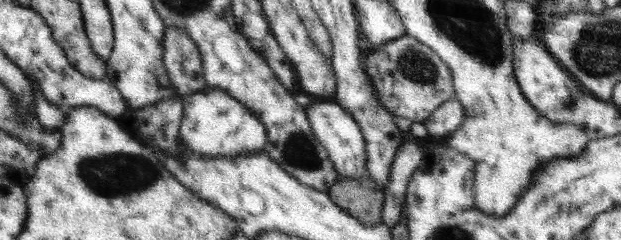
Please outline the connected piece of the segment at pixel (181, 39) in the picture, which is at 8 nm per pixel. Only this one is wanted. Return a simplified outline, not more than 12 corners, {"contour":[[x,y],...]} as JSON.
{"contour":[[166,27],[163,65],[180,95],[206,88],[187,31]]}

